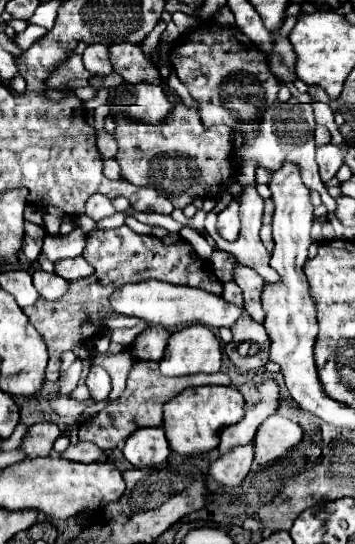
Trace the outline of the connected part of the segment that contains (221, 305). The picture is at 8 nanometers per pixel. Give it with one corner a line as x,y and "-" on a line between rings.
140,281
140,283
126,283
120,289
116,289
110,295
110,305
126,317
138,317
152,325
162,327
180,327
180,325
206,325
206,327
232,327
238,317
242,315
242,309
234,303
228,303
226,299
208,293
204,289
194,289
186,285
174,285
168,281

